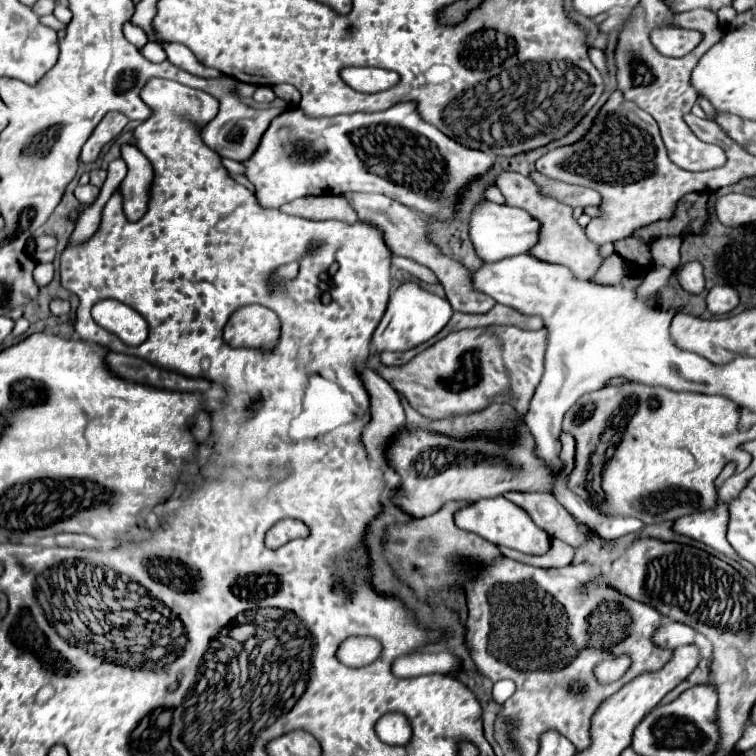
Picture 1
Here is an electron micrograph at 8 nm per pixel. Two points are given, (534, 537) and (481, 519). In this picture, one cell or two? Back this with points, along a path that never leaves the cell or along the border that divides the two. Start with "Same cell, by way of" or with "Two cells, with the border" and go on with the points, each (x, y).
Same cell, by way of (511, 510), (490, 515)

